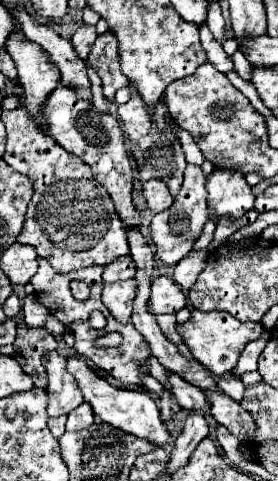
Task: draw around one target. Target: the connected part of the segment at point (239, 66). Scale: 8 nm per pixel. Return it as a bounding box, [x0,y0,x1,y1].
[231,51,251,81]

